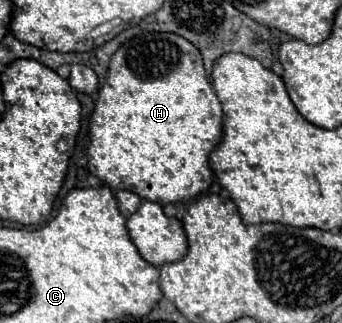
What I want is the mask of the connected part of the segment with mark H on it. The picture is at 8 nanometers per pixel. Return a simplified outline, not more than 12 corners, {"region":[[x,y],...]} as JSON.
{"region":[[201,52],[111,56],[87,168],[161,206],[213,184],[223,110]]}

